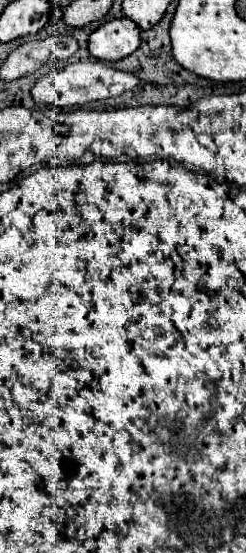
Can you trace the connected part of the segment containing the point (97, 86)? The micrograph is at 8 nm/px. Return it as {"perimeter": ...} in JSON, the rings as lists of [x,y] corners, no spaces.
{"perimeter":[[[96,61],[96,63],[72,63],[66,69],[50,71],[42,79],[38,79],[36,85],[32,87],[32,93],[34,93],[32,99],[36,103],[46,103],[46,105],[56,105],[56,107],[74,107],[74,105],[82,105],[86,101],[100,101],[100,99],[116,97],[124,91],[134,89],[138,83],[140,81],[132,73],[116,71],[112,67],[106,67],[100,61]]]}

